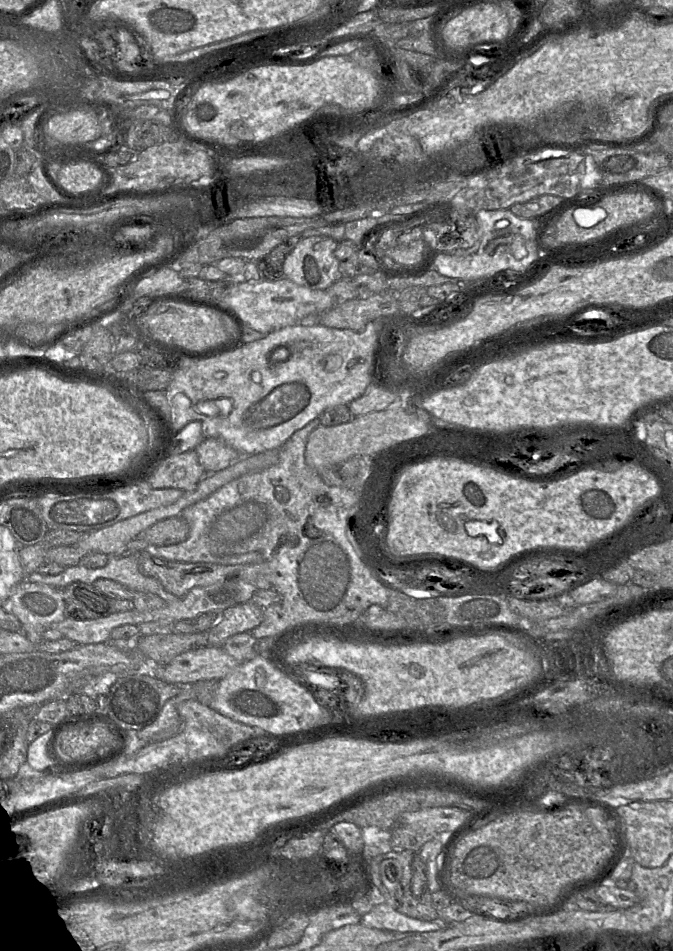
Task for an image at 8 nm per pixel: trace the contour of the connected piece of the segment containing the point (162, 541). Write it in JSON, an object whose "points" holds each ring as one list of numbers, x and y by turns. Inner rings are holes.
{"points":[[175,516,156,522,137,537,145,539,152,547,160,547,184,541,189,532,189,524,181,516]]}

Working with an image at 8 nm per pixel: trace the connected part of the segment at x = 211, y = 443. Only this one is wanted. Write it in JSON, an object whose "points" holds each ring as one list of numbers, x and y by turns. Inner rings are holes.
{"points":[[204,438,194,450,205,473,221,471,241,457,237,450,217,438]]}

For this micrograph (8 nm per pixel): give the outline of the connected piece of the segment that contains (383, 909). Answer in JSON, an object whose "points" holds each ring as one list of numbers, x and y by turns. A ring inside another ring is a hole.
{"points":[[382,903,374,906,369,913,365,914,361,918,360,924,366,927,371,927,371,928,386,930,386,931,406,932,406,933,425,933,430,931,437,931,448,924,457,924,457,923,444,923,440,919,425,921,417,918,412,918,405,914,400,913,399,911,397,911,396,909,394,909,388,904]]}

